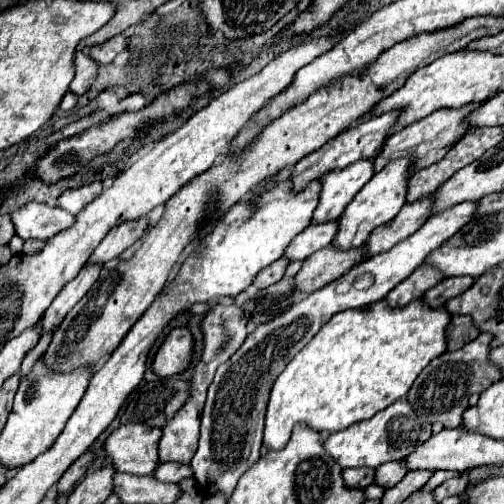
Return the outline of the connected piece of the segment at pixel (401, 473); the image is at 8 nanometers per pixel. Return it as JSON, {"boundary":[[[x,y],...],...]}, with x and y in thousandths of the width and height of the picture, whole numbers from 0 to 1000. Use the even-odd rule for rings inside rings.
{"boundary":[[[766,917],[762,925],[750,925],[746,933],[746,960],[762,968],[778,968],[806,944],[806,937],[810,929],[798,917]]]}

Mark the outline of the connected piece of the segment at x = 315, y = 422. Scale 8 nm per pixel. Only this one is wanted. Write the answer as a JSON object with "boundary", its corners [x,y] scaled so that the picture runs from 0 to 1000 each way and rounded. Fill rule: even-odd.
{"boundary":[[[837,591],[798,611],[778,611],[766,595],[754,595],[722,611],[675,619],[655,631],[548,750],[528,817],[524,885],[532,885],[536,893],[560,893],[575,873],[583,841],[591,837],[607,837],[639,861],[683,853],[702,837],[738,829],[750,813],[762,813],[790,790],[806,786],[825,746],[861,710],[885,698],[885,651],[893,635],[897,623],[889,623],[881,607],[857,611]]]}

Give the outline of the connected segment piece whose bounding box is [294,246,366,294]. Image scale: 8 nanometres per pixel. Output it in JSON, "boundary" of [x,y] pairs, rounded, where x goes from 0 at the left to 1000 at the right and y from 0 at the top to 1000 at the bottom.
{"boundary":[[[647,488],[607,512],[599,536],[587,544],[587,575],[607,583],[627,579],[631,571],[663,560],[679,544],[687,544],[698,528],[714,524],[726,508],[722,488],[698,496],[675,496],[663,488]]]}

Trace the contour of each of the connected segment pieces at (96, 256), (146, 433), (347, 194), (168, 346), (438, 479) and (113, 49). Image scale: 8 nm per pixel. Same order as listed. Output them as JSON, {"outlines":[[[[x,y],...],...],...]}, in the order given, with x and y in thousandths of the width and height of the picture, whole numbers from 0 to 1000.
{"outlines":[[[[278,429],[270,437],[238,440],[238,448],[226,448],[210,472],[198,480],[198,488],[179,508],[183,524],[206,524],[210,516],[234,512],[254,488],[262,488],[294,452],[294,429]]],[[[246,841],[226,853],[210,873],[210,901],[234,937],[254,940],[306,940],[313,913],[317,849],[286,841]]],[[[738,313],[702,321],[690,333],[655,337],[639,357],[639,385],[635,385],[631,413],[623,417],[619,444],[667,437],[683,421],[683,413],[698,401],[706,381],[738,349],[742,349]]],[[[341,655],[325,675],[325,683],[317,687],[313,702],[306,706],[302,734],[317,750],[357,742],[377,726],[381,694],[385,694],[385,671],[377,655]]],[[[869,933],[831,974],[853,976],[861,972],[867,964],[877,960],[877,956],[881,956],[883,952],[907,946],[913,940],[915,937],[899,933]]],[[[230,71],[230,75],[218,75],[214,83],[206,87],[194,87],[194,91],[183,91],[175,95],[175,111],[194,123],[194,127],[218,127],[238,103],[250,99],[250,79],[246,71]]]]}

